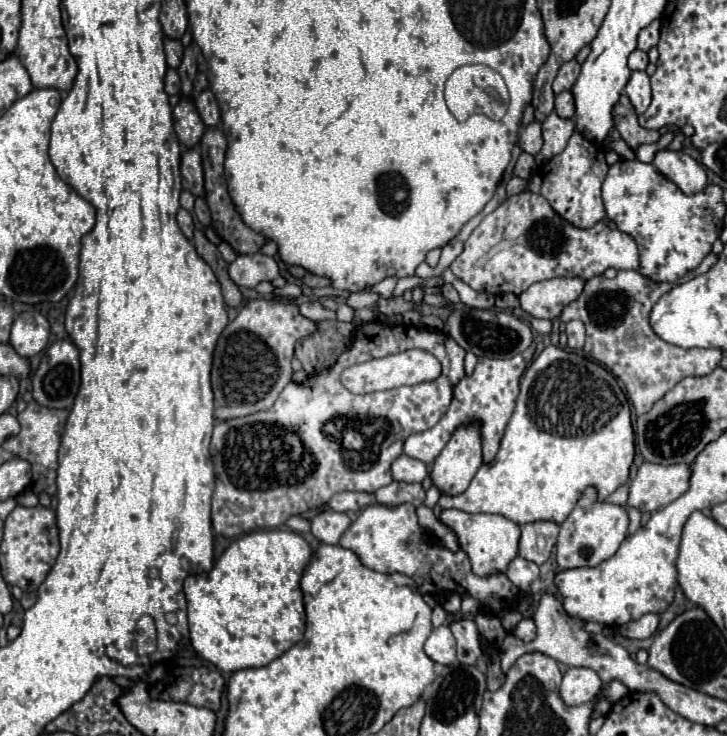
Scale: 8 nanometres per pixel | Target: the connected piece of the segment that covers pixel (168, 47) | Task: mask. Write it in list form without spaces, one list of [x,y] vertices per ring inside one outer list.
[[[164,39],[164,51],[166,51],[166,61],[168,67],[178,69],[182,63],[182,55],[184,55],[184,47],[180,41],[176,39]]]

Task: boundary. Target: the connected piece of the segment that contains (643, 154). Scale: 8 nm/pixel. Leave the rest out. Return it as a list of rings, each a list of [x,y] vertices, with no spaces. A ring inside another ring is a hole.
[[[666,133],[666,135],[662,135],[660,140],[655,144],[641,145],[635,151],[637,160],[643,163],[651,163],[656,153],[665,149],[666,145],[668,145],[672,139],[674,139],[674,135],[672,135],[672,133]]]

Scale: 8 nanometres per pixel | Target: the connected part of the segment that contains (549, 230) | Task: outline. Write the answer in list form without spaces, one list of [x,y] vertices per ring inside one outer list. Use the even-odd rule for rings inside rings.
[[[522,191],[518,195],[508,197],[496,211],[486,215],[482,223],[472,231],[468,241],[464,243],[464,251],[452,261],[452,273],[470,285],[478,293],[498,295],[498,293],[524,293],[532,283],[552,279],[552,277],[584,277],[592,279],[602,275],[608,267],[614,269],[638,269],[638,249],[630,235],[624,235],[616,229],[610,229],[606,223],[596,223],[590,229],[578,229],[566,219],[562,219],[550,203],[532,191]]]

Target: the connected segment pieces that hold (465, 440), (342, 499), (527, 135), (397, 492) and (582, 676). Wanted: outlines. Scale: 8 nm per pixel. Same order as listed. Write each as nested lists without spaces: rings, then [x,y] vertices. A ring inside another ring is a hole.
[[[478,425],[460,427],[436,457],[430,477],[444,495],[460,495],[482,465],[482,445]]]
[[[342,491],[342,493],[336,493],[336,495],[328,501],[328,507],[330,507],[332,511],[346,513],[346,511],[360,511],[360,509],[368,507],[370,503],[374,503],[374,499],[372,499],[372,495],[368,495],[368,493]]]
[[[538,121],[530,123],[528,127],[522,127],[518,145],[524,153],[530,153],[530,155],[536,155],[542,149],[542,129]]]
[[[394,481],[388,487],[382,487],[374,493],[376,503],[380,505],[402,505],[402,503],[412,503],[414,507],[424,503],[424,489],[420,483],[400,483]],[[418,497],[418,501],[416,501]]]
[[[574,667],[564,673],[562,685],[560,685],[560,697],[566,705],[582,705],[586,701],[592,701],[602,687],[602,679],[594,669]]]

